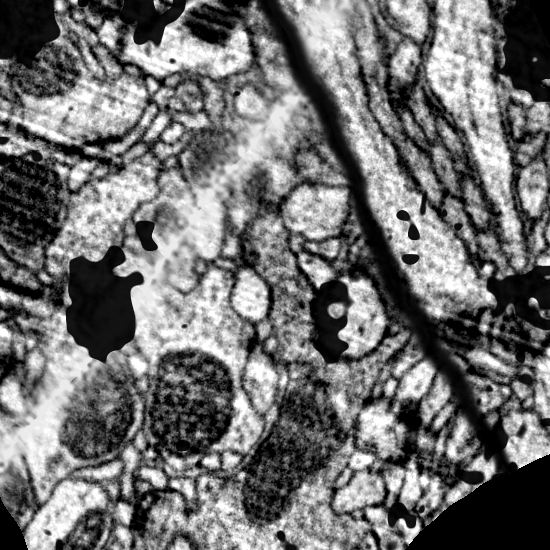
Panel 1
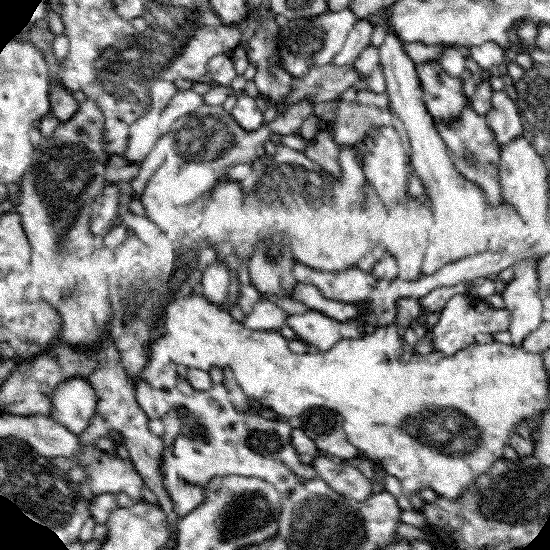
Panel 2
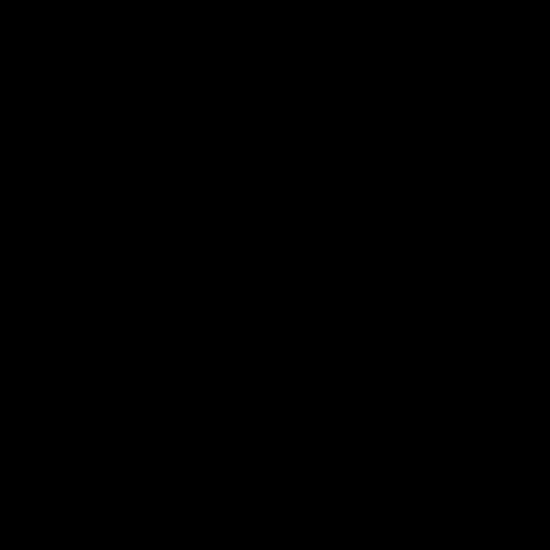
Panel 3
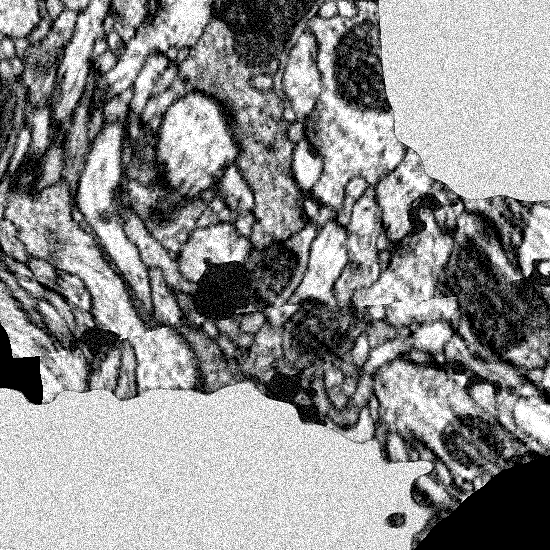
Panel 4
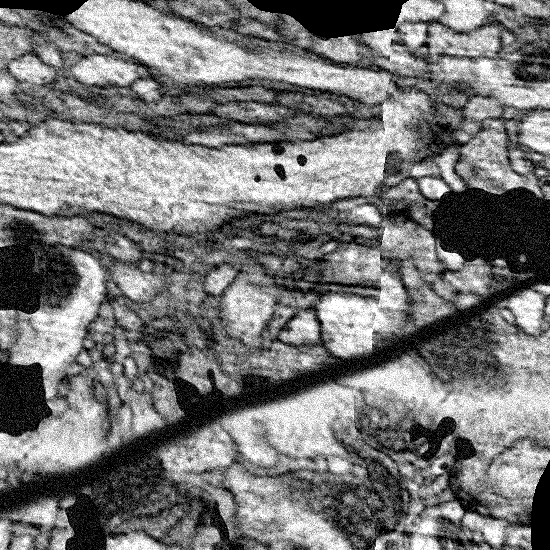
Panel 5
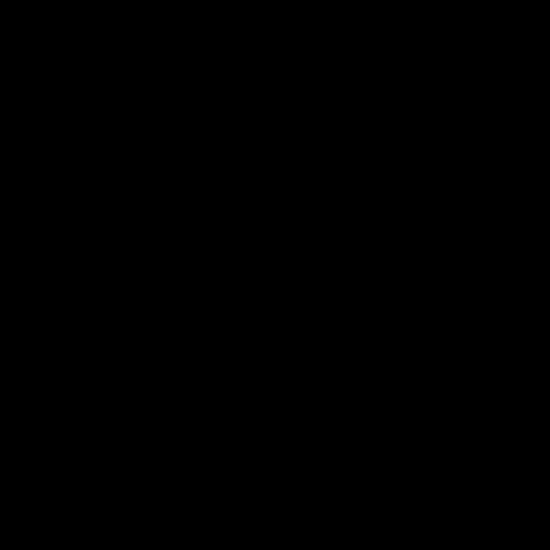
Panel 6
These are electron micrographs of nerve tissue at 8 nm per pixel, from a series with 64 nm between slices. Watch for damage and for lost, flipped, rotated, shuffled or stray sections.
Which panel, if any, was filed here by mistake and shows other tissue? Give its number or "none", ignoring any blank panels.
2

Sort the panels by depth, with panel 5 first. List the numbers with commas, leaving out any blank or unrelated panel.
5, 1, 4

